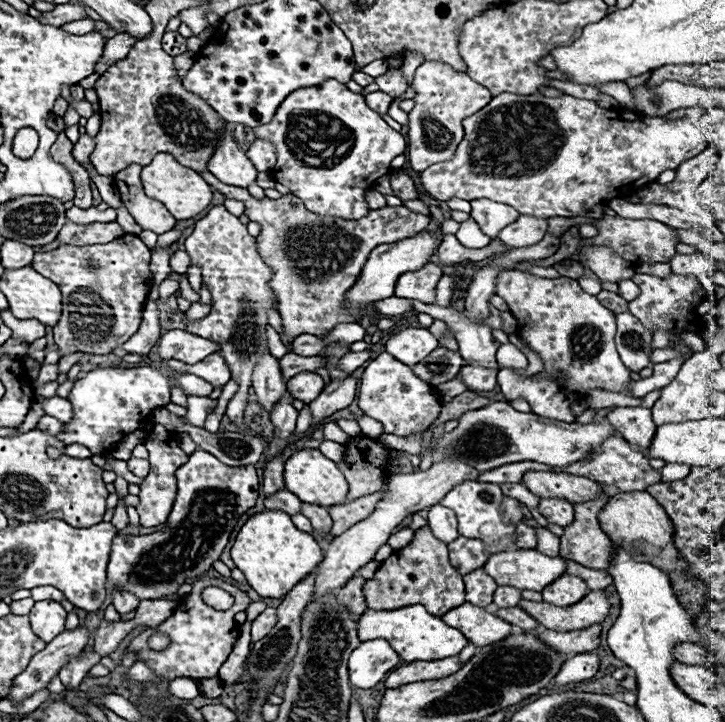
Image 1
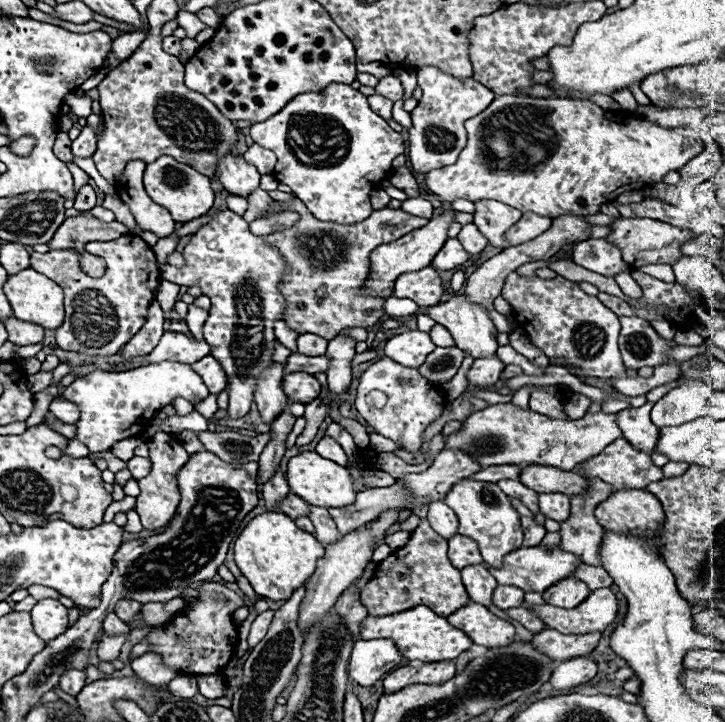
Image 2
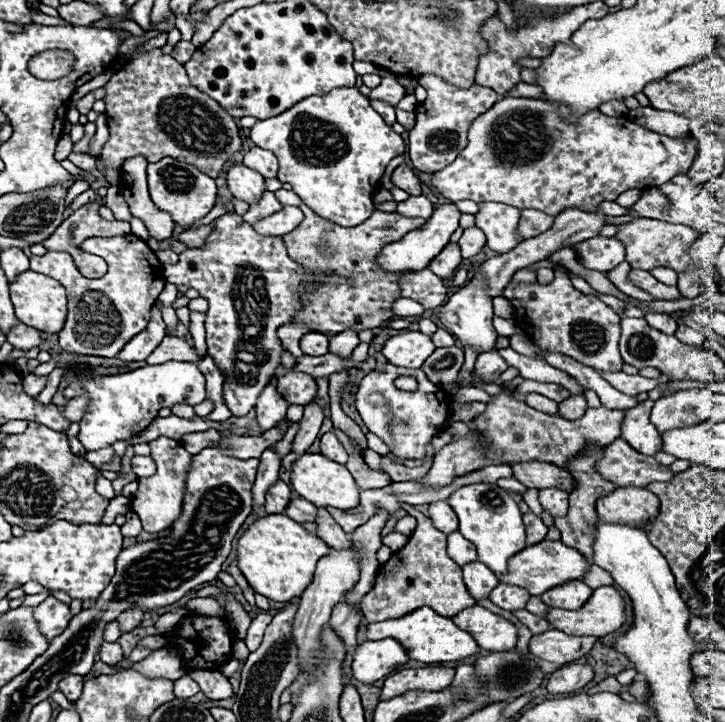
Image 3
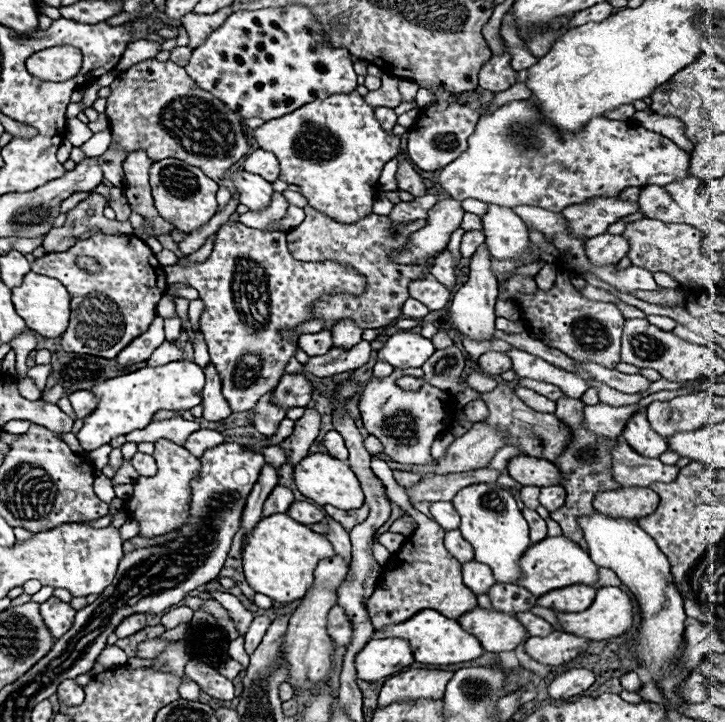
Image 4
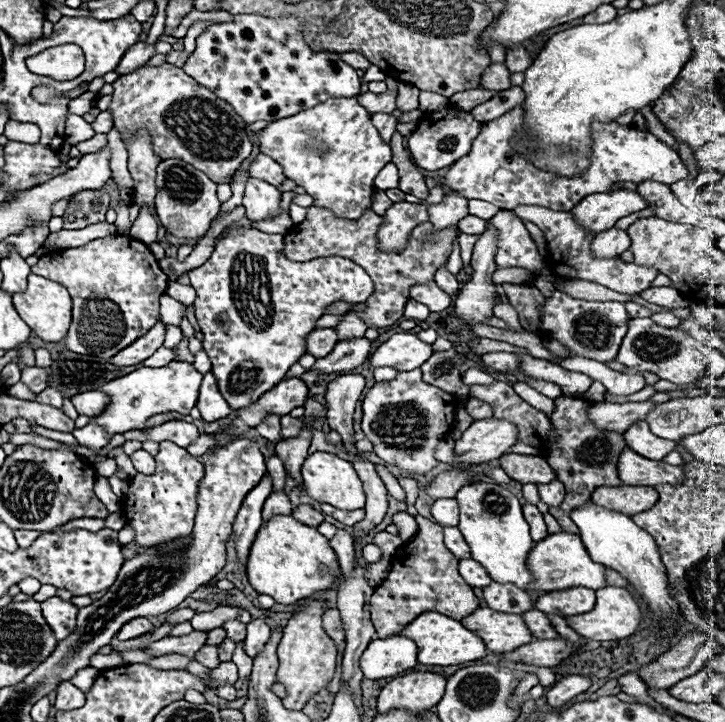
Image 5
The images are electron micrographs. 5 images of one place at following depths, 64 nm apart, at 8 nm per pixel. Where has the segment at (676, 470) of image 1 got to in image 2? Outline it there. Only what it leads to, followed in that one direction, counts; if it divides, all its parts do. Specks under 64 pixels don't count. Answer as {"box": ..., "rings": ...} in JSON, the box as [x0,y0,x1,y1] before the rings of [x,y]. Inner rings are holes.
{"box":[662,462,688,478],"rings":[[[668,462],[666,466],[662,466],[664,478],[678,478],[686,474],[686,470],[688,470],[688,464],[678,464],[678,462]]]}

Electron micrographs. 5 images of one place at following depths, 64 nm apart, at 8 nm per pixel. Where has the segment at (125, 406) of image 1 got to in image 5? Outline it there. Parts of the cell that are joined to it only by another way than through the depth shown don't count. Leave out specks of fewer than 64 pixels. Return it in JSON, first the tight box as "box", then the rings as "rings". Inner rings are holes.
{"box":[72,362,202,450],"rings":[[[170,362],[162,368],[138,368],[122,378],[114,378],[106,382],[100,392],[108,394],[110,404],[104,408],[100,416],[94,416],[88,426],[76,428],[72,434],[78,444],[90,450],[104,448],[114,434],[124,434],[130,430],[144,430],[146,420],[160,412],[180,412],[188,414],[198,402],[198,388],[202,384],[202,374],[190,362]]]}

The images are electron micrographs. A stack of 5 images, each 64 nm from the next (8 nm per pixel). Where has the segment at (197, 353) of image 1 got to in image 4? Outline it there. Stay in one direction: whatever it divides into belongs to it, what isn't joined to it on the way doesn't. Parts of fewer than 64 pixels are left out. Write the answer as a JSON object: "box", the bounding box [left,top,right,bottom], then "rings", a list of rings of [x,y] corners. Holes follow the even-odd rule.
{"box":[146,340,184,366],"rings":[[[164,340],[162,346],[158,346],[152,352],[152,356],[146,360],[146,364],[148,366],[158,366],[158,364],[166,364],[170,360],[184,360],[184,350],[176,342]]]}

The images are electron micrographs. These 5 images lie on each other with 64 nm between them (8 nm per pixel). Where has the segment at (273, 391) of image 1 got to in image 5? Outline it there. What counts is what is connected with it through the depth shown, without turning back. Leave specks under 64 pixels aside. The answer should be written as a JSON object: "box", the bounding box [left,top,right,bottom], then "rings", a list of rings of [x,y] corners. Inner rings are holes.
{"box":[256,414,280,444],"rings":[[[268,414],[264,416],[264,420],[256,426],[256,430],[260,432],[260,436],[264,436],[266,440],[278,444],[280,438],[280,416],[278,414]]]}

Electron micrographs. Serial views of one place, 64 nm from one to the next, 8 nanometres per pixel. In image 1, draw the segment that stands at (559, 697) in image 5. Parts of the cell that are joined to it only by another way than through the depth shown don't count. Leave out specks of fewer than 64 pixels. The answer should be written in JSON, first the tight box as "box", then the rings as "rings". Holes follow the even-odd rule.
{"box":[554,652,600,686],"rings":[[[596,652],[576,654],[576,656],[568,658],[562,664],[558,676],[554,678],[554,684],[562,686],[562,684],[572,684],[572,682],[588,680],[588,678],[592,678],[598,672],[598,666],[600,666],[600,658],[598,658]]]}

